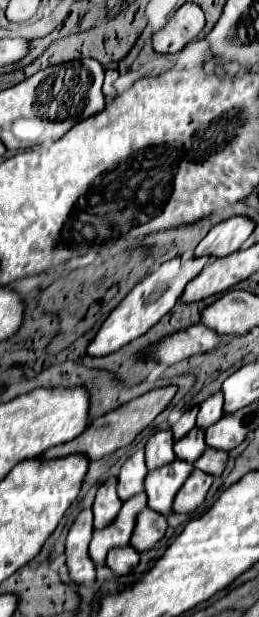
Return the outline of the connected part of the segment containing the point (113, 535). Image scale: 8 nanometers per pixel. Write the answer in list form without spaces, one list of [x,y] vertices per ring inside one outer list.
[[[140,492],[138,496],[132,496],[130,500],[124,502],[122,510],[118,512],[116,520],[102,528],[102,530],[94,530],[92,542],[90,542],[90,558],[96,564],[104,564],[106,554],[110,548],[122,548],[128,546],[132,530],[134,530],[134,522],[136,522],[136,514],[146,506],[146,492]]]

